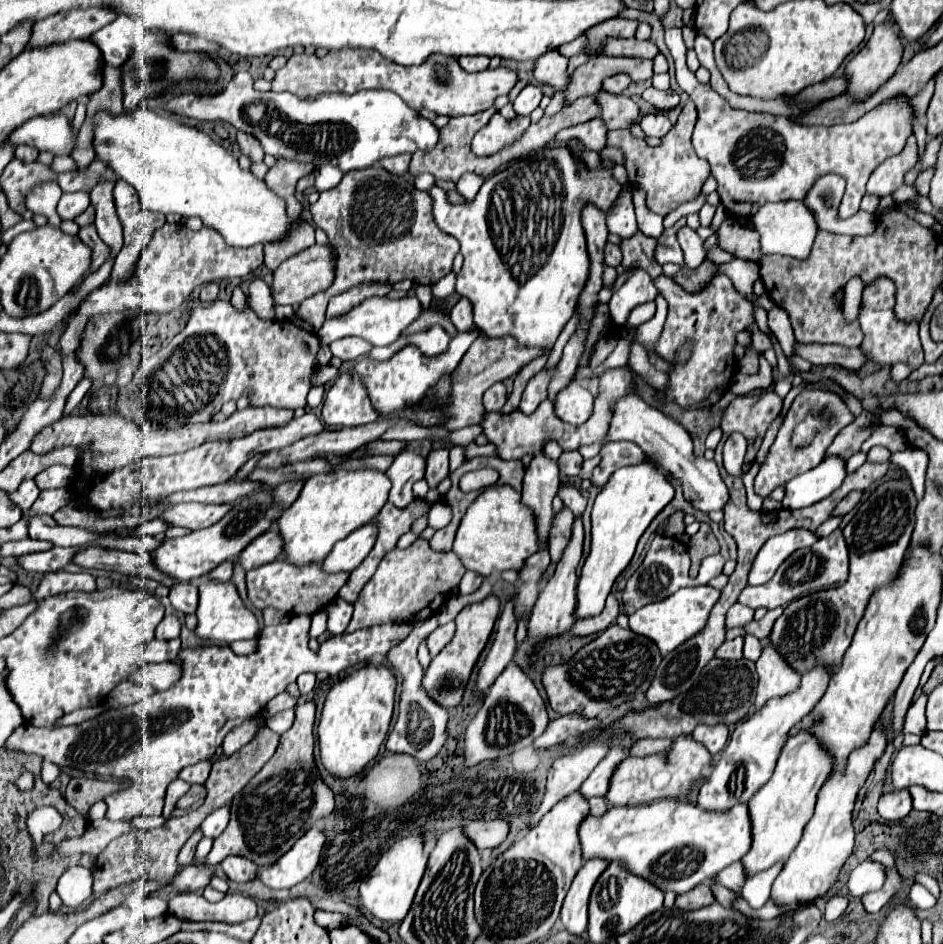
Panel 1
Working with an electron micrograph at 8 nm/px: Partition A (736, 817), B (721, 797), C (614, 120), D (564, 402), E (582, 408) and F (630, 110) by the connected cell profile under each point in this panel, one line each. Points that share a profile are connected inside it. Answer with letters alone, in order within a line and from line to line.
A
B
C F
D E

